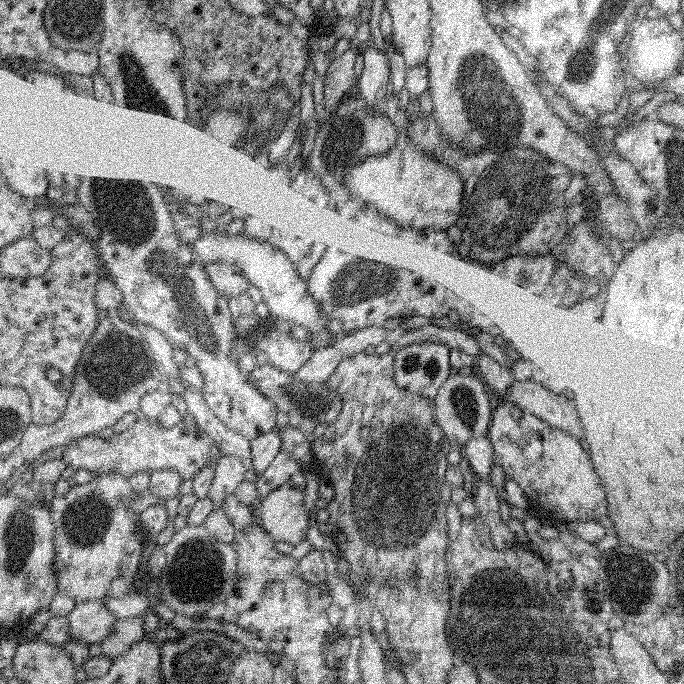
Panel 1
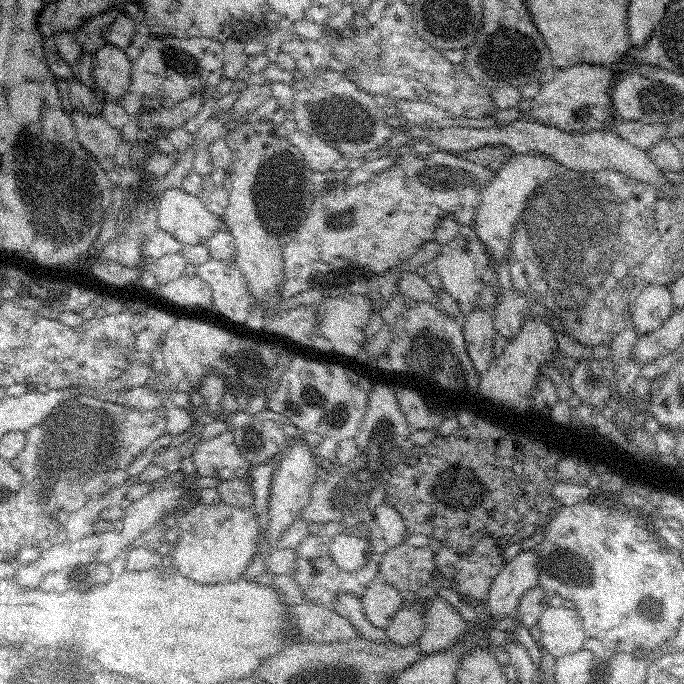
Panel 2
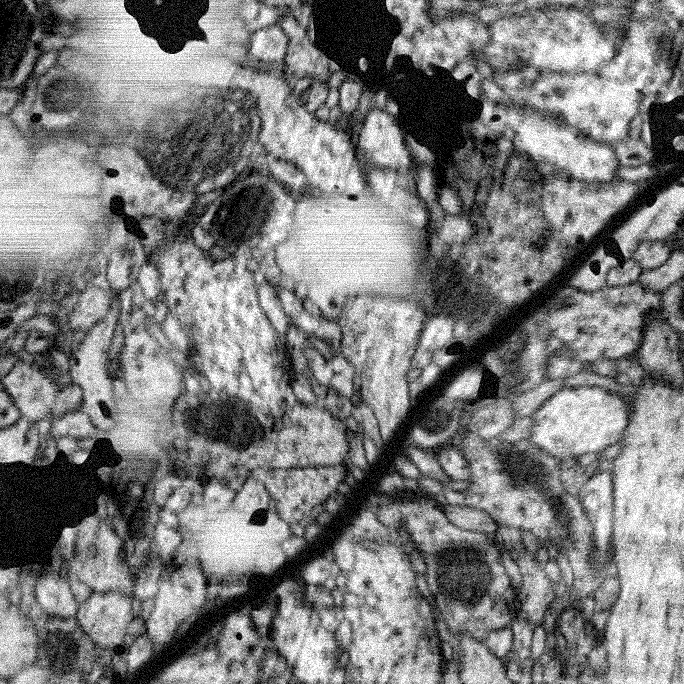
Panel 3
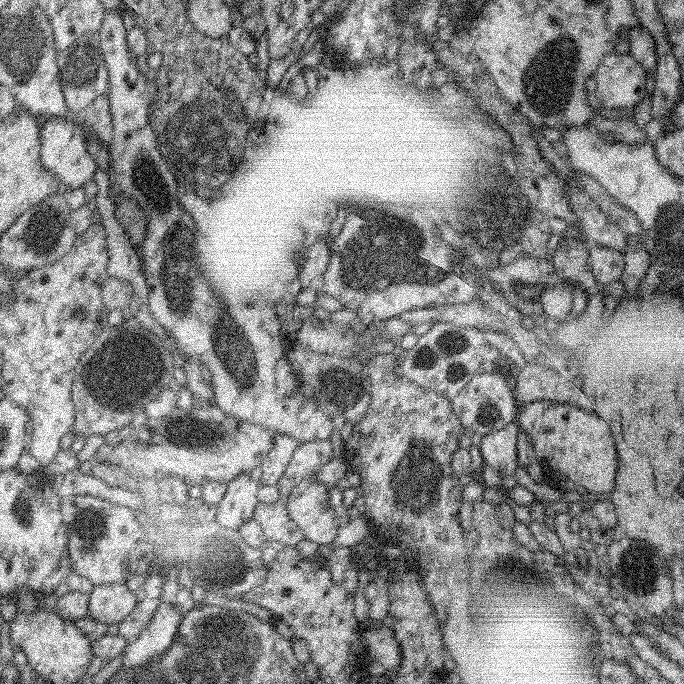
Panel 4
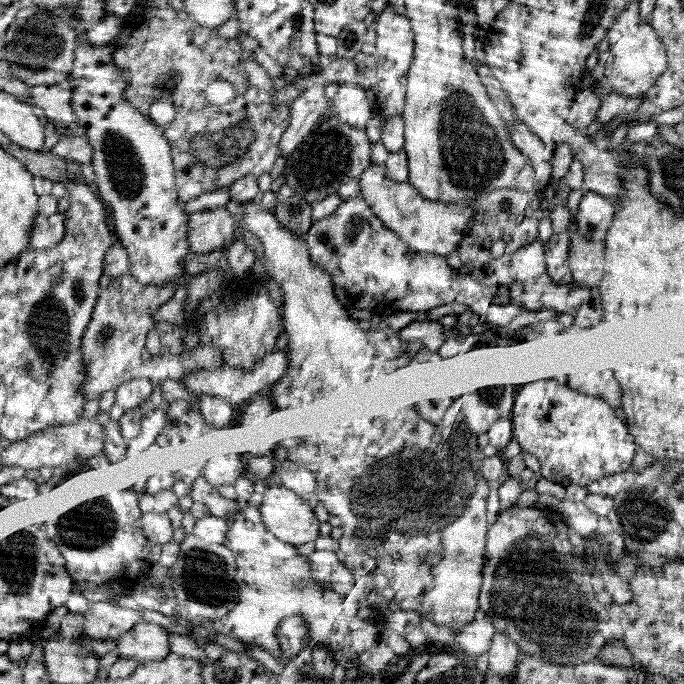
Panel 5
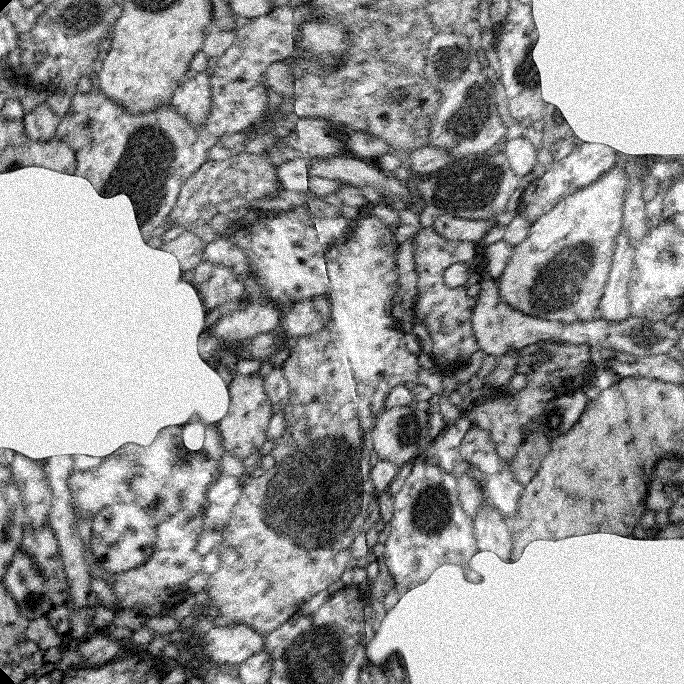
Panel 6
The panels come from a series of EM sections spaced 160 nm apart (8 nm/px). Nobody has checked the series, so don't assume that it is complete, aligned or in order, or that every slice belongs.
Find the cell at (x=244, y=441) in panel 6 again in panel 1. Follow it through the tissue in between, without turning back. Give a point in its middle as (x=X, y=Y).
(x=284, y=516)

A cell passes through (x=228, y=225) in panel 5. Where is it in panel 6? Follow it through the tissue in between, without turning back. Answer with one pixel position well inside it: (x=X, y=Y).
(x=308, y=139)

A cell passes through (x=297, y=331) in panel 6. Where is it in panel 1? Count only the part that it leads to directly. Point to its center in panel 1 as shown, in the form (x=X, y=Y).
(x=266, y=447)

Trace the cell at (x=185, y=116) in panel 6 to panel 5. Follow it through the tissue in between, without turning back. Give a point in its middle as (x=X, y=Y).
(x=49, y=231)

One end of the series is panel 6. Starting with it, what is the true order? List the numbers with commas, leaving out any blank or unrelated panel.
6, 5, 1, 4, 2, 3

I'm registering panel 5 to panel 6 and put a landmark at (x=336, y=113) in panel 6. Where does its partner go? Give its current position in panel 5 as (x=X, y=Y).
(x=191, y=188)

